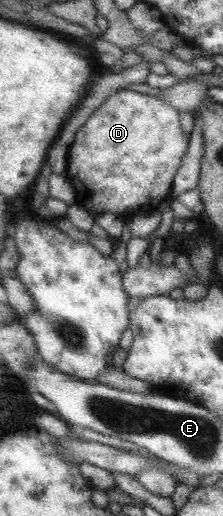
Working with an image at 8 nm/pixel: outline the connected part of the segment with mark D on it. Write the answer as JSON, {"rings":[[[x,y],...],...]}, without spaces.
{"rings":[[[119,89],[90,115],[80,127],[69,148],[65,175],[74,188],[76,203],[85,207],[94,217],[113,213],[121,218],[142,215],[158,209],[171,196],[173,179],[187,152],[189,137],[182,131],[180,112],[158,96],[130,89]]]}

